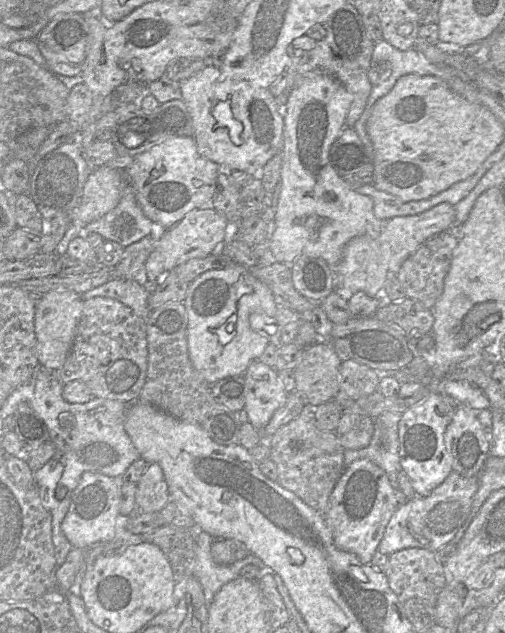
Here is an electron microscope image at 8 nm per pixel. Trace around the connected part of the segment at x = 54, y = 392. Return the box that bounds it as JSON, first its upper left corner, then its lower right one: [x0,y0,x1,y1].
[30,364,140,565]

